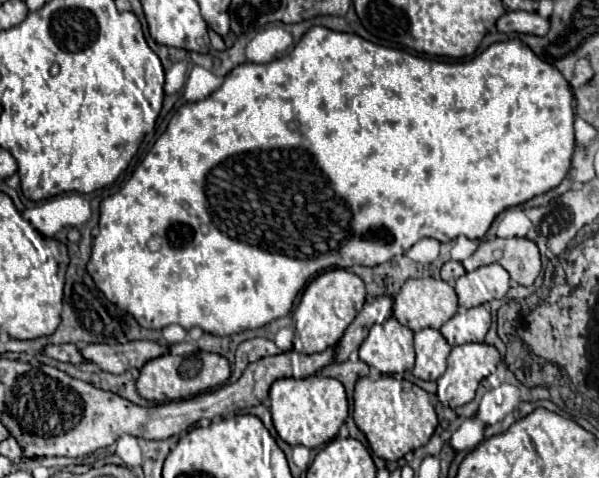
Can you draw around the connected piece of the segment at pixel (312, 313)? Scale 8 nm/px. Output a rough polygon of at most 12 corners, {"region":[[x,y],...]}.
{"region":[[345,268],[313,278],[293,312],[305,354],[337,344],[365,304]]}

